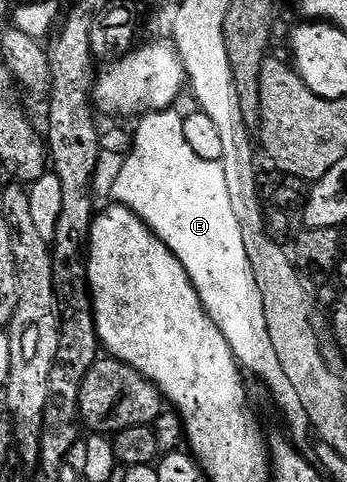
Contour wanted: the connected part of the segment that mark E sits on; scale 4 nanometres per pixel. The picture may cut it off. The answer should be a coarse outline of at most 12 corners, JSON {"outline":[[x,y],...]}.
{"outline":[[175,110],[139,118],[112,185],[182,261],[283,430],[310,417],[266,329],[224,166]]}

